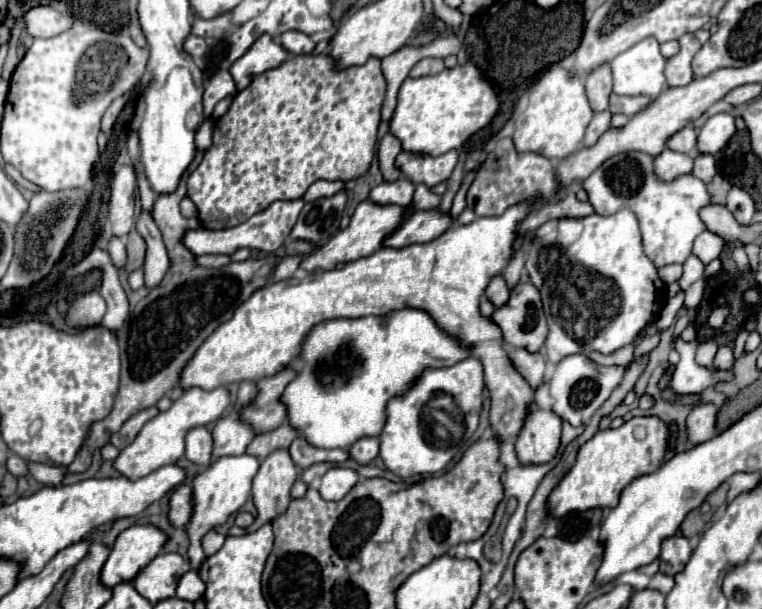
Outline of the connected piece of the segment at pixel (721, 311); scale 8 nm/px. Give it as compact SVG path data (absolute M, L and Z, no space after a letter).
M723 304L723 306L719 306L719 308L715 308L715 310L711 312L711 316L709 316L707 322L709 322L709 326L711 326L713 330L719 330L719 328L725 324L727 316L729 316L729 306Z

